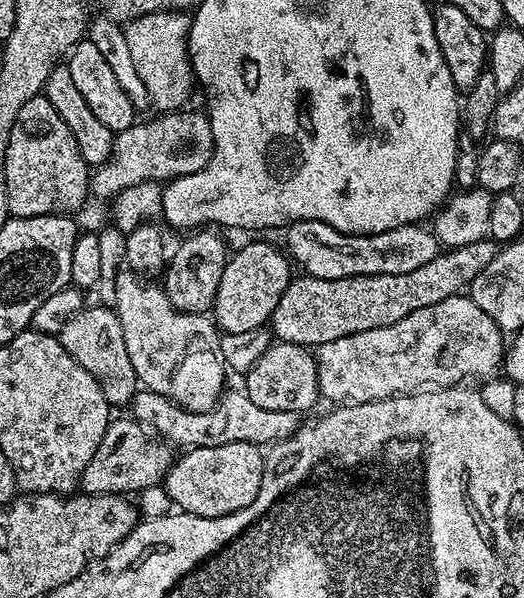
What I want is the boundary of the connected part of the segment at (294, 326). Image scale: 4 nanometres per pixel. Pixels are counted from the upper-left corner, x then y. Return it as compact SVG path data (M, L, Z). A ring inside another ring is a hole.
M492 238L476 239L466 247L455 247L442 250L434 259L427 261L419 269L411 269L411 273L395 273L394 275L356 275L346 279L315 279L312 277L294 278L283 293L279 305L275 305L275 313L271 320L271 331L282 343L294 343L308 349L316 349L325 343L339 341L339 337L347 337L351 333L363 333L367 329L383 329L383 325L395 325L395 321L403 321L415 309L427 309L427 305L436 305L438 301L447 301L447 297L460 295L470 283L495 261L499 244Z

